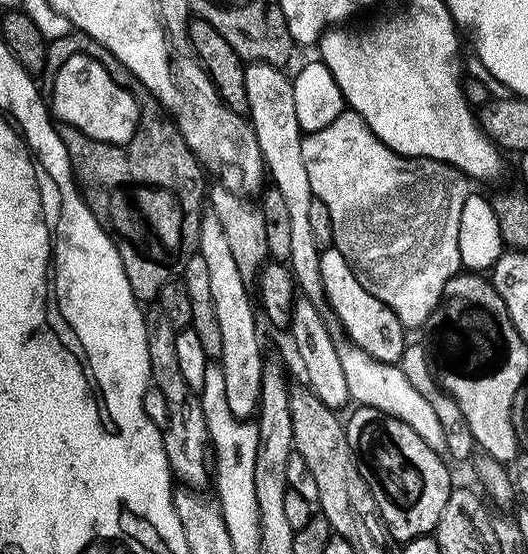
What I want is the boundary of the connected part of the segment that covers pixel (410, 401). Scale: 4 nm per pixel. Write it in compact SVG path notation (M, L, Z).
M350 343L338 346L341 368L345 373L345 380L348 383L348 395L356 406L368 405L385 411L390 417L401 419L425 439L425 443L436 451L446 450L445 431L441 431L441 423L437 423L437 415L433 407L409 379L399 370L398 364L380 361L378 358L370 357L364 349Z

